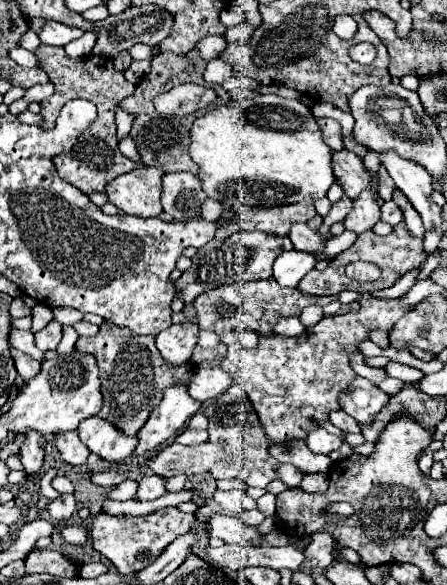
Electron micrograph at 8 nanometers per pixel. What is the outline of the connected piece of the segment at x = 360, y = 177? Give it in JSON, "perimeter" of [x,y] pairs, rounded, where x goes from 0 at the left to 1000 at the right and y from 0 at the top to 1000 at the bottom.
{"perimeter":[[[776,255],[745,262],[745,292],[749,303],[767,313],[772,333],[785,340],[799,340],[799,333],[812,323],[848,316],[848,299],[821,292],[817,282],[808,279],[808,268],[799,268]]]}

